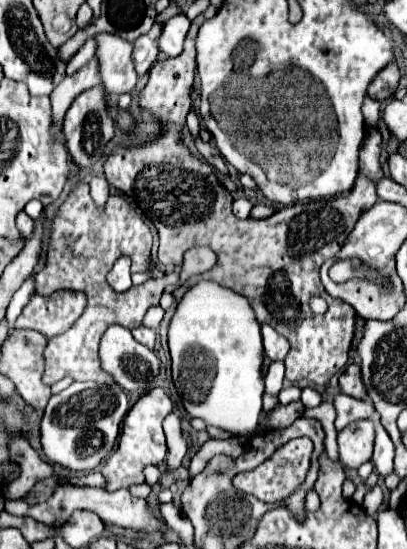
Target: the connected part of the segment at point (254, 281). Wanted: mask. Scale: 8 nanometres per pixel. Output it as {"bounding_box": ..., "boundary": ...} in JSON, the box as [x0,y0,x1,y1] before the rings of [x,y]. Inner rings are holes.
{"bounding_box":[105,27,378,385],"boundary":[[[191,27],[191,29],[189,29],[189,33],[187,33],[187,37],[185,37],[183,53],[181,53],[179,57],[169,59],[169,61],[157,61],[157,63],[153,65],[145,89],[137,95],[141,111],[147,113],[147,115],[151,115],[151,117],[155,119],[155,123],[161,125],[159,135],[157,135],[153,141],[145,143],[145,145],[113,145],[111,153],[109,153],[107,159],[105,159],[105,175],[107,175],[107,181],[109,181],[111,187],[115,187],[115,189],[123,191],[125,195],[133,197],[135,205],[137,205],[137,207],[147,215],[147,219],[157,227],[157,231],[159,231],[159,253],[157,253],[157,255],[159,255],[159,261],[161,261],[163,265],[167,265],[167,261],[173,261],[173,265],[181,263],[181,261],[183,261],[183,253],[185,253],[189,247],[195,247],[195,245],[211,247],[211,249],[217,253],[217,263],[215,263],[215,267],[209,269],[209,271],[205,271],[203,275],[199,275],[199,279],[195,279],[195,281],[201,281],[201,279],[215,281],[215,283],[219,283],[219,285],[223,285],[223,287],[227,287],[227,289],[233,289],[235,293],[247,297],[249,303],[251,303],[251,307],[253,307],[253,311],[255,311],[257,321],[259,321],[259,323],[271,325],[275,331],[279,331],[279,333],[289,341],[291,351],[289,351],[287,357],[285,357],[285,379],[287,379],[289,383],[297,385],[299,381],[309,381],[309,383],[313,383],[313,385],[325,385],[325,383],[329,383],[329,379],[331,379],[339,369],[343,369],[345,363],[347,363],[347,353],[349,353],[349,347],[351,347],[351,337],[353,337],[353,327],[355,327],[355,311],[353,311],[353,307],[349,307],[349,305],[343,303],[341,299],[333,299],[331,295],[327,295],[327,291],[321,287],[321,281],[319,281],[319,269],[321,269],[321,265],[323,265],[325,259],[333,257],[333,255],[341,249],[345,237],[347,237],[349,231],[353,229],[353,225],[355,225],[355,221],[359,219],[359,215],[365,213],[367,209],[370,209],[376,203],[378,200],[376,184],[372,182],[369,177],[365,177],[363,173],[359,173],[357,179],[355,179],[353,189],[351,189],[347,195],[333,197],[333,199],[325,199],[325,201],[293,203],[293,205],[289,205],[289,207],[279,209],[279,211],[277,211],[273,217],[269,217],[269,219],[237,219],[237,217],[233,215],[233,211],[231,211],[231,203],[233,203],[231,193],[219,183],[219,179],[217,179],[213,167],[211,167],[209,163],[197,159],[197,157],[189,151],[189,147],[185,145],[185,141],[183,141],[183,129],[185,129],[185,125],[187,125],[187,113],[189,113],[189,109],[191,109],[191,97],[189,97],[189,93],[191,93],[191,85],[193,85],[193,75],[195,75],[195,35],[197,35],[197,31],[199,31],[199,27]],[[311,295],[319,295],[319,297],[323,297],[323,299],[327,301],[329,309],[327,309],[325,315],[313,315],[313,313],[311,313],[311,309],[309,309],[309,297],[311,297]]]}

